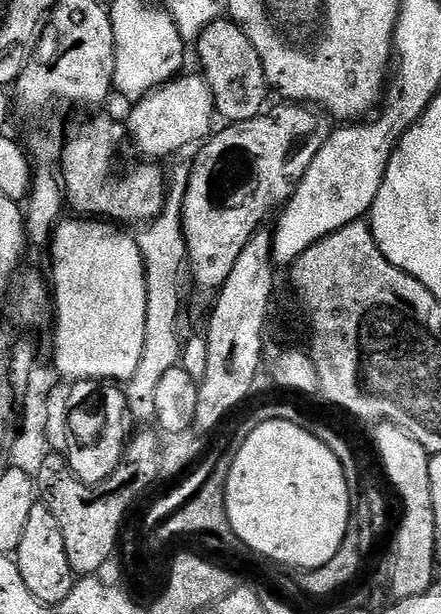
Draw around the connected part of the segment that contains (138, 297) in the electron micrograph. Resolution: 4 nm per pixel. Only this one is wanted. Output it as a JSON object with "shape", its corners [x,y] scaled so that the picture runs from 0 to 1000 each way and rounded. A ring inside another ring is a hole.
{"shape":[[[190,352],[127,363],[113,389],[118,459],[122,467],[122,524],[127,518],[127,588],[122,598],[145,619],[243,619],[288,624],[322,586],[322,567],[336,562],[331,502],[336,469],[327,419],[306,386],[279,381],[245,358],[202,358]]]}

